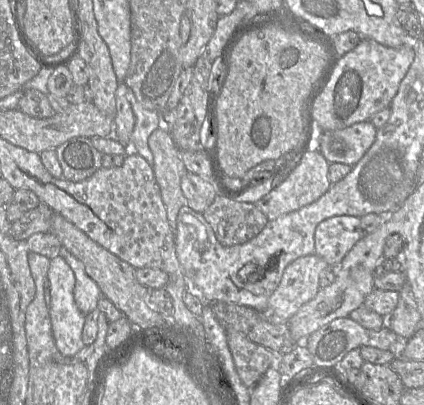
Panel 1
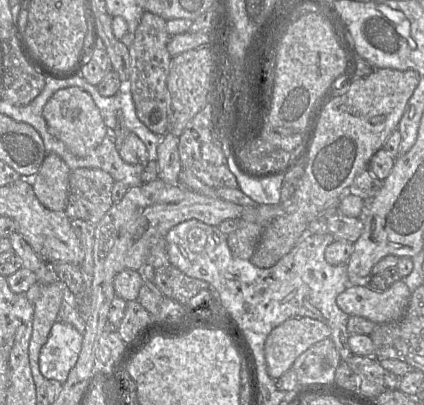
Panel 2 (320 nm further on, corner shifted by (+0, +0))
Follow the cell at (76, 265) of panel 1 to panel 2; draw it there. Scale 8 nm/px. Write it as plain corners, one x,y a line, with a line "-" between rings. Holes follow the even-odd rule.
58,317
40,355
42,375
64,383
78,360
82,342
83,334

